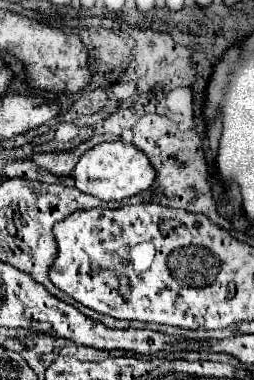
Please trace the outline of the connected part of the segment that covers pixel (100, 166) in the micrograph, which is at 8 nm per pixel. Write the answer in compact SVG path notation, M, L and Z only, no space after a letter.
M103 142L93 146L81 156L71 176L75 178L75 186L81 192L91 194L103 202L109 202L109 200L125 200L145 192L147 186L155 182L157 174L147 156L137 146L123 142Z

